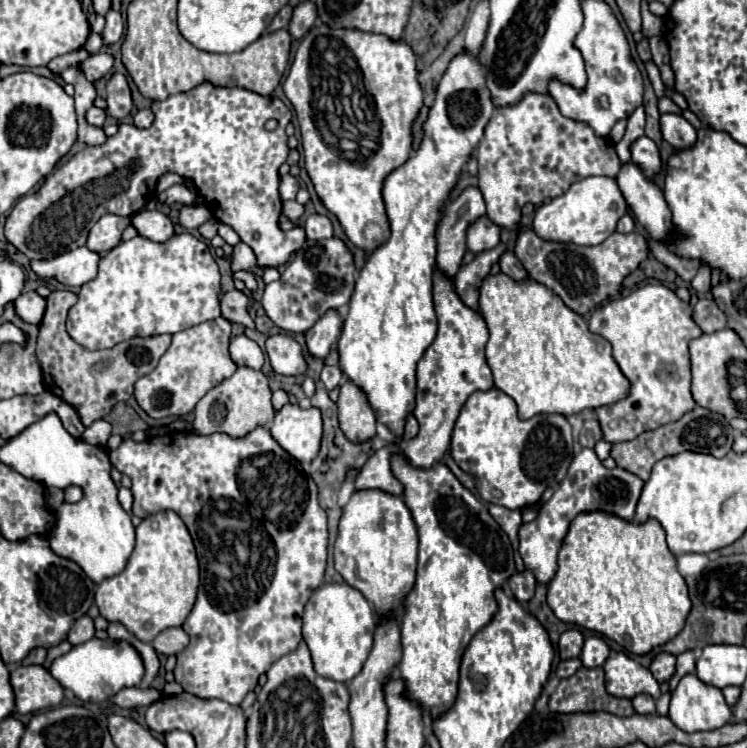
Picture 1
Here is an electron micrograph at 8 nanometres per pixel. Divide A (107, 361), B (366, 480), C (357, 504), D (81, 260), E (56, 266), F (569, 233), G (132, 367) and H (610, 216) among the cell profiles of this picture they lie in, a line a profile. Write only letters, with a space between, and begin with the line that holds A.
A G
B
C
D E
F H

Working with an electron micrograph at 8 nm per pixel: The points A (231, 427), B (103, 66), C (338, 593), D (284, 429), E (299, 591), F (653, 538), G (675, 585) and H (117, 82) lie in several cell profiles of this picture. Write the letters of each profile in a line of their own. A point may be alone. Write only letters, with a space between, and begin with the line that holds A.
A
B
C
D
E
F G
H

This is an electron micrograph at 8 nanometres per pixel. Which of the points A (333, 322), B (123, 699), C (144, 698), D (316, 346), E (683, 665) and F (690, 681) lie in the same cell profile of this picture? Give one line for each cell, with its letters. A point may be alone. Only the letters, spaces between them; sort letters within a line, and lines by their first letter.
A D
B C
E
F

